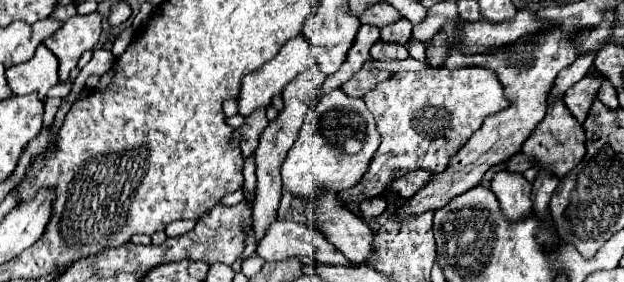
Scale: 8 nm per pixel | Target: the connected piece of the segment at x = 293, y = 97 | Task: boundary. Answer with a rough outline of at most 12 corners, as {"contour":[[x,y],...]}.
{"contour":[[318,65],[282,91],[284,109],[256,149],[254,235],[262,241],[282,197],[280,165],[326,75]]}

